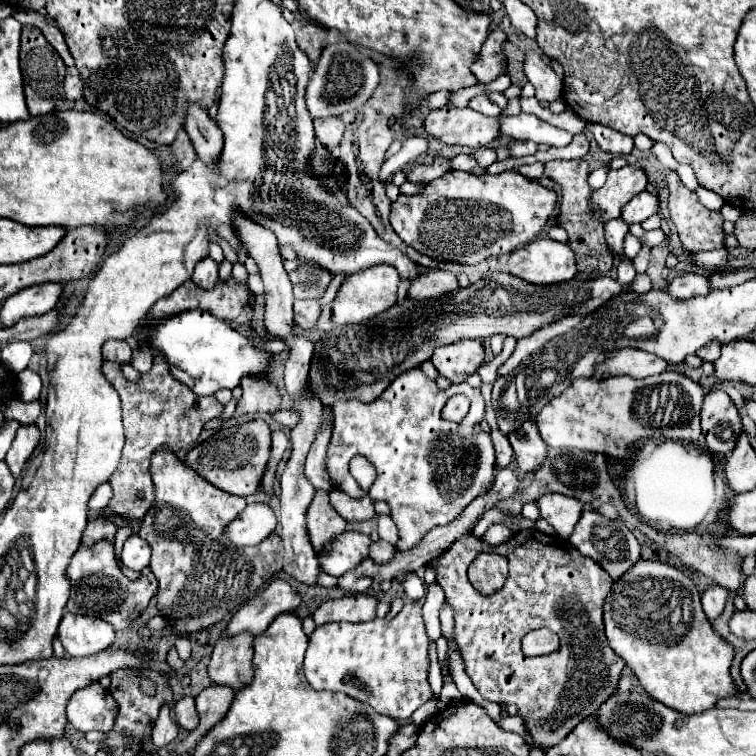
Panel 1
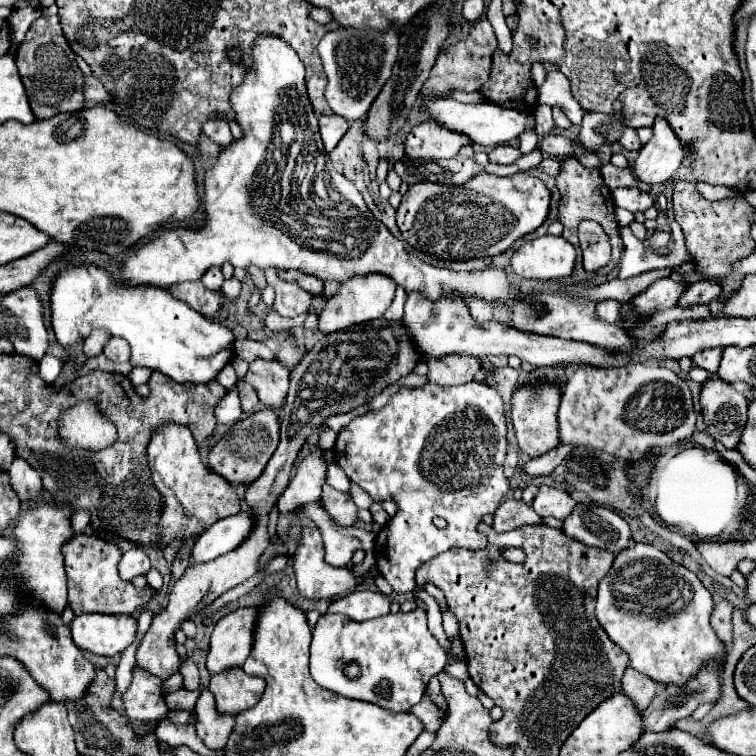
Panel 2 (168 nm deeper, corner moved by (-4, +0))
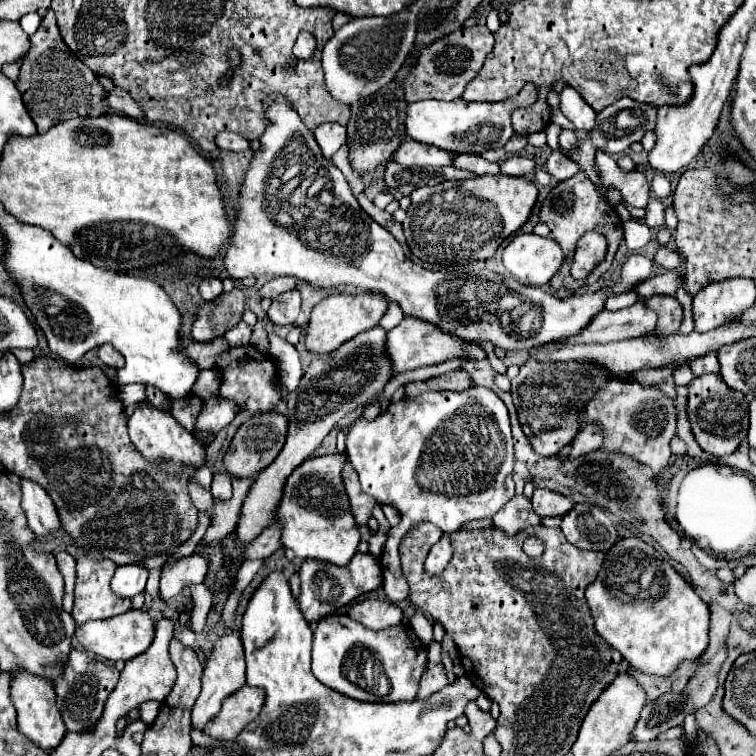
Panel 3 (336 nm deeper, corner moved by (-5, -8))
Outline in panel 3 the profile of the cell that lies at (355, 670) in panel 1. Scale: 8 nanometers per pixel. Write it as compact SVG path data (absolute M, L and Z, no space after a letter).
M346 614L322 618L314 630L312 672L328 688L362 702L406 702L414 700L418 682L426 670L426 646L410 626L370 630Z

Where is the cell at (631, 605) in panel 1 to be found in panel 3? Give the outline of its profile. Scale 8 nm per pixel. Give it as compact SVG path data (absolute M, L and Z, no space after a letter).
M628 536L620 538L608 552L598 572L596 580L586 588L586 602L594 618L596 632L616 646L616 650L628 660L630 666L638 668L644 674L668 676L678 664L686 658L694 660L702 656L708 646L708 626L710 626L710 610L708 604L700 600L694 588L670 566L670 562L656 552L652 546L642 542L640 538Z

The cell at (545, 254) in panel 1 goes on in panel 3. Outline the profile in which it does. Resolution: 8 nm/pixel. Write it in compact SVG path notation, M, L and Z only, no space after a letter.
M518 234L502 252L504 268L522 284L544 286L564 262L562 248L552 238Z

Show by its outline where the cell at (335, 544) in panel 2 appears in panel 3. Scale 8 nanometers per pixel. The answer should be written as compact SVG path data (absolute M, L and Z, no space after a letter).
M342 454L308 458L292 470L284 484L282 500L276 508L276 522L282 524L282 546L294 550L298 558L316 558L346 566L356 554L360 530L342 484L342 466Z

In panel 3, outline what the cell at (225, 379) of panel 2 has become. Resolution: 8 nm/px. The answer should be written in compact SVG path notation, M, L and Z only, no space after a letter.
M202 370L192 386L192 394L200 396L200 400L218 396L218 390L220 390L220 374L216 370Z

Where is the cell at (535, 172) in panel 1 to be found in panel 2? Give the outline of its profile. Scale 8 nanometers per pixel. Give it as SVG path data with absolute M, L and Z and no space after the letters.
M555 156L543 158L543 162L539 164L539 170L543 170L549 176L555 176L559 172L559 158L555 158Z

